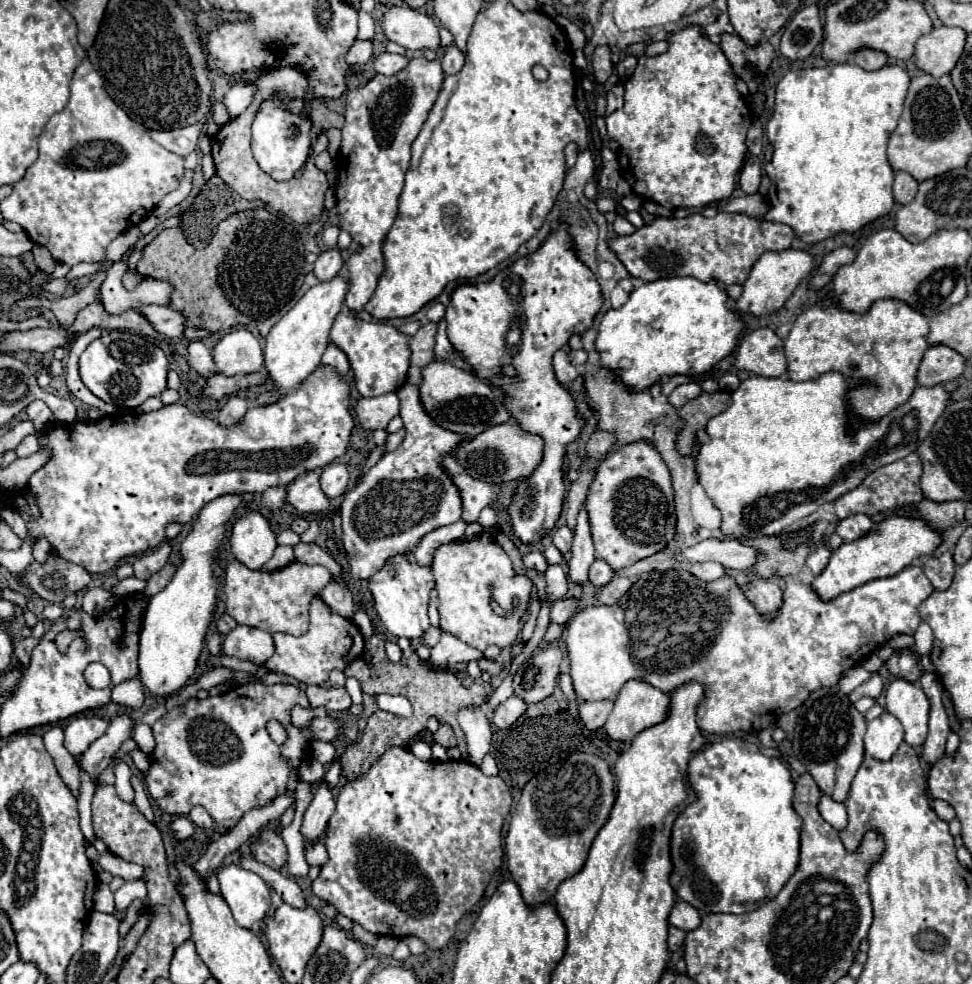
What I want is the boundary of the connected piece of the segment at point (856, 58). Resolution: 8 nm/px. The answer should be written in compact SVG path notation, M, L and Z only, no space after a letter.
M863 48L863 50L859 50L857 54L853 54L853 56L849 58L849 62L861 66L863 70L871 70L871 72L873 72L873 70L881 70L883 66L887 66L887 64L889 64L889 58L887 58L883 52L875 52L875 50Z

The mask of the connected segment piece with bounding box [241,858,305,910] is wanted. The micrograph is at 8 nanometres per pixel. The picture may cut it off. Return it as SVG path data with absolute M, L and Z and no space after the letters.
M243 858L243 860L241 860L241 866L247 868L247 870L251 870L251 872L255 872L255 874L259 874L259 876L283 898L285 904L303 910L305 898L303 898L301 888L297 886L297 882L293 882L291 878L283 876L281 872L277 872L277 870L265 866L265 864L261 864L261 862L253 860L253 858Z

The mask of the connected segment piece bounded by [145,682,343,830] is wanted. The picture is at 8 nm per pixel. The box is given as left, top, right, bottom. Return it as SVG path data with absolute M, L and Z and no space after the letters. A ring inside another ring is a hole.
M247 682L241 686L231 688L229 692L217 696L217 698L205 698L205 700L189 700L187 704L173 708L167 712L161 720L153 724L153 734L157 740L157 746L151 756L151 766L145 776L149 794L159 802L159 808L169 814L189 814L189 810L197 804L207 808L207 812L213 816L215 824L223 830L233 828L239 818L259 806L265 806L273 802L275 798L283 796L287 792L287 782L293 772L299 770L299 766L309 760L309 752L315 740L333 742L339 736L341 722L337 718L325 716L325 718L313 718L307 728L297 728L291 724L291 710L295 706L311 708L307 702L307 696L303 690L291 684L273 684L265 686L261 682ZM269 720L279 720L287 730L287 742L283 746L277 746L267 730L265 724Z

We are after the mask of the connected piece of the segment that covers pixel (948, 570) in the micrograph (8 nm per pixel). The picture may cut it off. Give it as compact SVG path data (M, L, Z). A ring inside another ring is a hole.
M945 552L941 556L931 556L927 564L923 566L923 572L927 574L929 582L933 584L935 590L947 590L951 586L953 576L955 576L955 560L951 552Z

